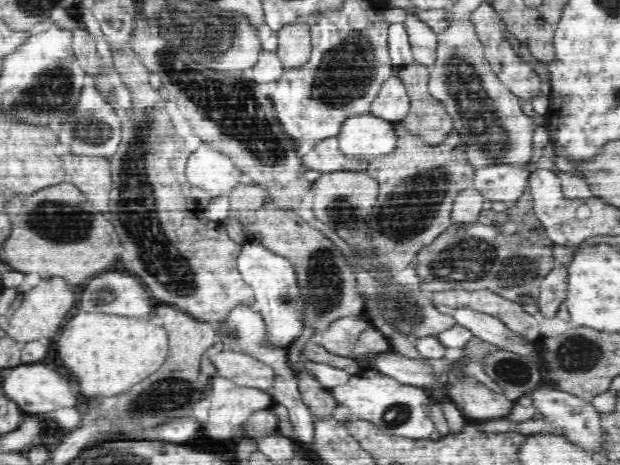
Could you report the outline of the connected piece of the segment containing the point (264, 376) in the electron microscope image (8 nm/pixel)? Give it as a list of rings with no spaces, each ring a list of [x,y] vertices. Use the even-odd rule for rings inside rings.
[[[217,347],[208,353],[208,358],[217,368],[216,376],[230,379],[241,387],[268,391],[277,377],[274,368],[242,351]]]

